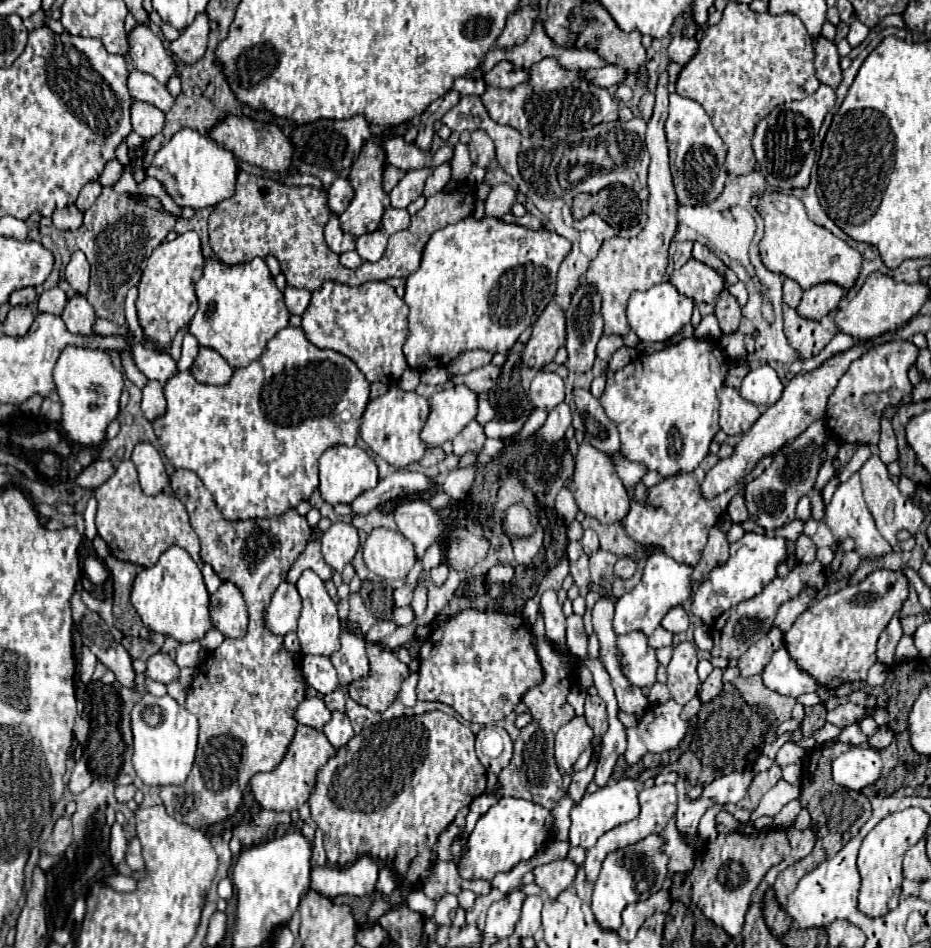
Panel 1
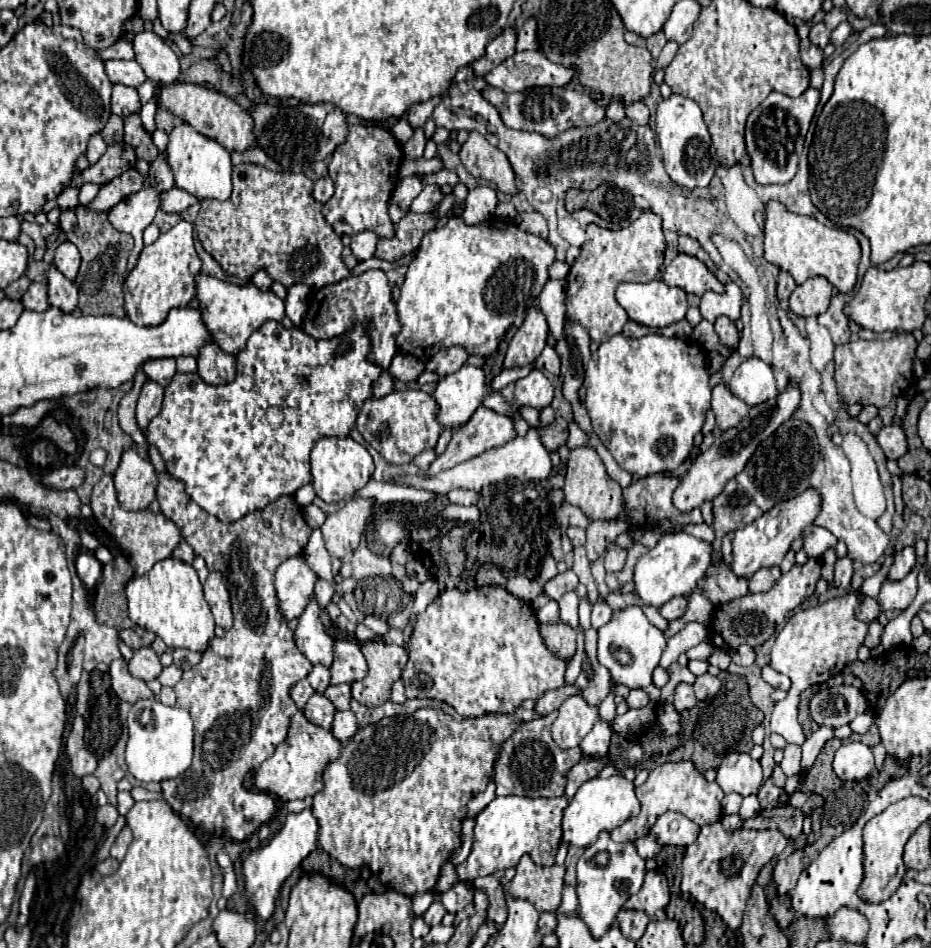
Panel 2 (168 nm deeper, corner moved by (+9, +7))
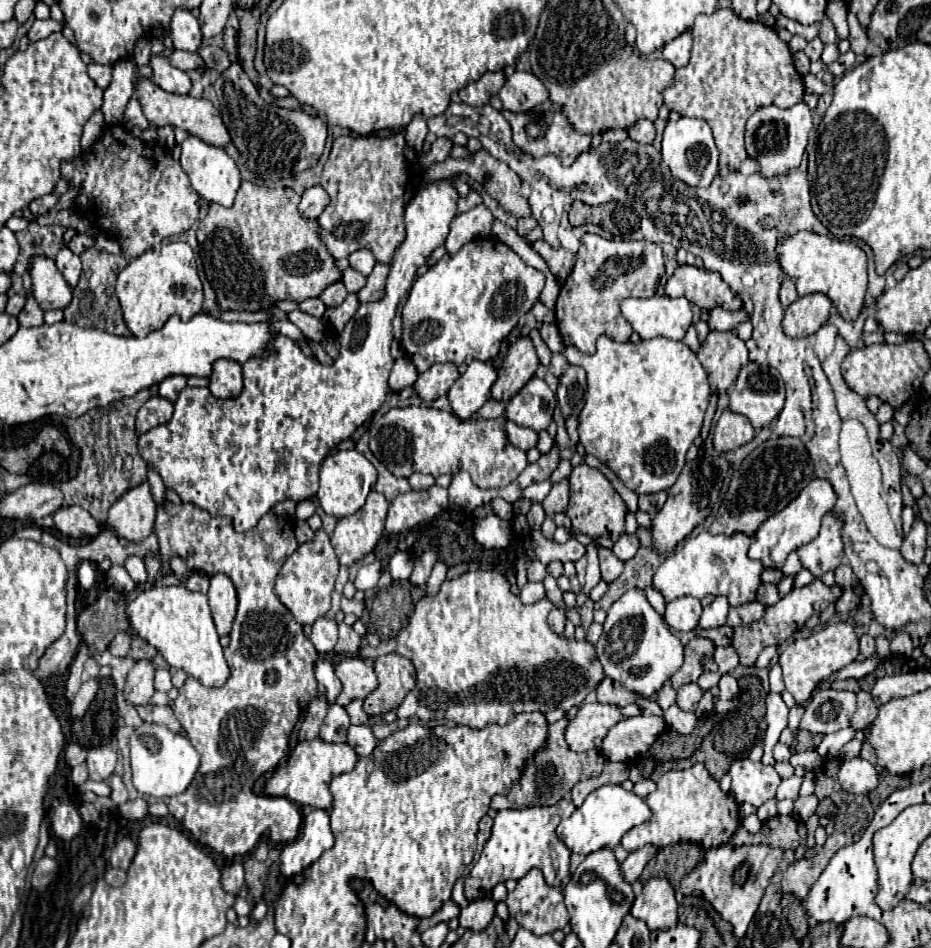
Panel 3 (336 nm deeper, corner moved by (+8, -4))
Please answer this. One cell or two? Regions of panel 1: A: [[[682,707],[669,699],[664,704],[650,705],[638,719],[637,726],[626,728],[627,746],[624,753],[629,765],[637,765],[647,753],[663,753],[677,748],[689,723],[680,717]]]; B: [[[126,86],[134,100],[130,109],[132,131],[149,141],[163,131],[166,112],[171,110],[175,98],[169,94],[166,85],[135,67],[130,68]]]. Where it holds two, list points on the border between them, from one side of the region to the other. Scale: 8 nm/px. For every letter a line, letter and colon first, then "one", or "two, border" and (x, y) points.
A: one
B: two, border (134, 100), (139, 99), (152, 103), (165, 113)

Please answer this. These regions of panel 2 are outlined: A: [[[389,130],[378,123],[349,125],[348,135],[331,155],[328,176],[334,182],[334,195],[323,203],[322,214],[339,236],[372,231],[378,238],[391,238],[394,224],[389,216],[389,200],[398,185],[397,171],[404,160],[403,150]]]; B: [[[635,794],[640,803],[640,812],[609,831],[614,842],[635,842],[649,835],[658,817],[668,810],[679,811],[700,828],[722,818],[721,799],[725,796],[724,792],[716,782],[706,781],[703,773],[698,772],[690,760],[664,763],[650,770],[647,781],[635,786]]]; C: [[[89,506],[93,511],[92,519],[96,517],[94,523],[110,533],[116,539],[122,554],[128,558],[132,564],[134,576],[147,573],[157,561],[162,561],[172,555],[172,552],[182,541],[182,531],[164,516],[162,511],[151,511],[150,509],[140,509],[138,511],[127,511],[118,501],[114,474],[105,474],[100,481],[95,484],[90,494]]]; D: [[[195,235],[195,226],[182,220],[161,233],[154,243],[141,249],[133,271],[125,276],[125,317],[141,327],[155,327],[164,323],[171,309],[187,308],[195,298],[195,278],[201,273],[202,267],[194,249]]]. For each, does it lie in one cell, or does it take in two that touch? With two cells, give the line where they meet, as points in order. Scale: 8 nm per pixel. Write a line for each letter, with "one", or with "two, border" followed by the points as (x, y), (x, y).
A: one
B: one
C: one
D: one

